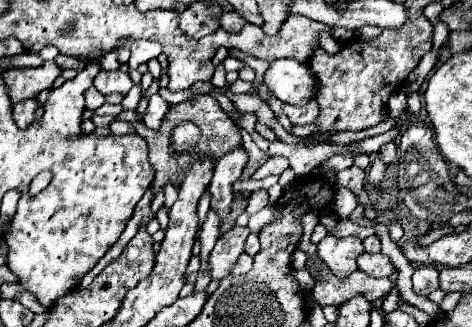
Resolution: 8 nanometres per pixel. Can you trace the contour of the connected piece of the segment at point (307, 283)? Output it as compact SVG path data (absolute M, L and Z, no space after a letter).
M306 269L299 271L293 270L293 275L297 278L299 285L303 291L311 291L314 286L314 281L310 273Z

